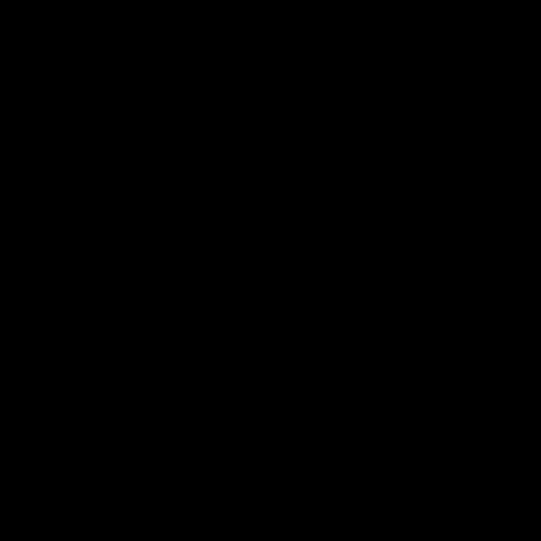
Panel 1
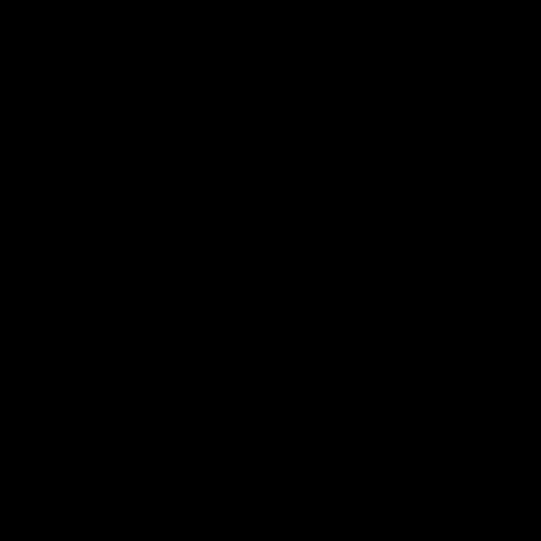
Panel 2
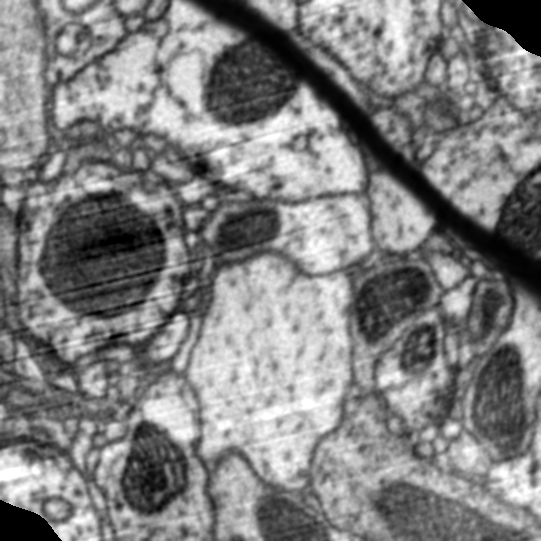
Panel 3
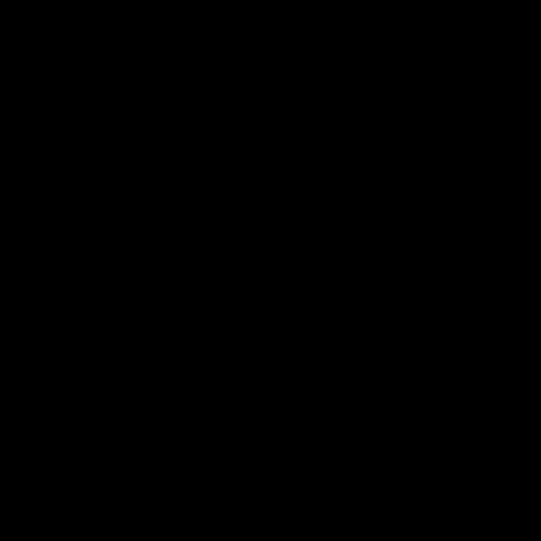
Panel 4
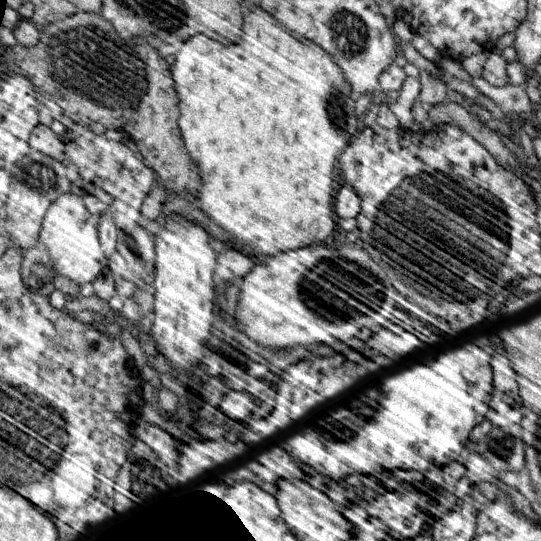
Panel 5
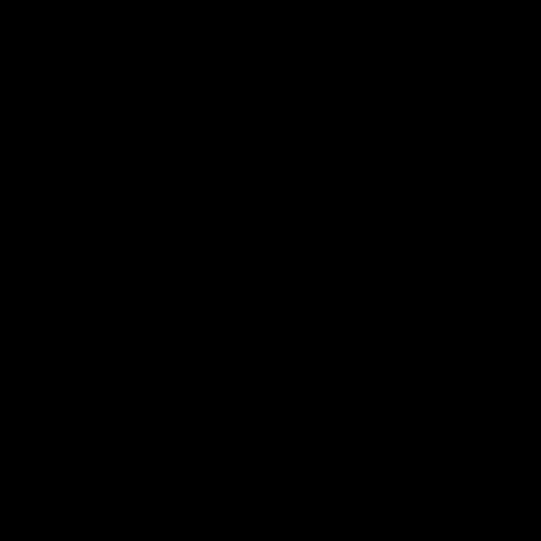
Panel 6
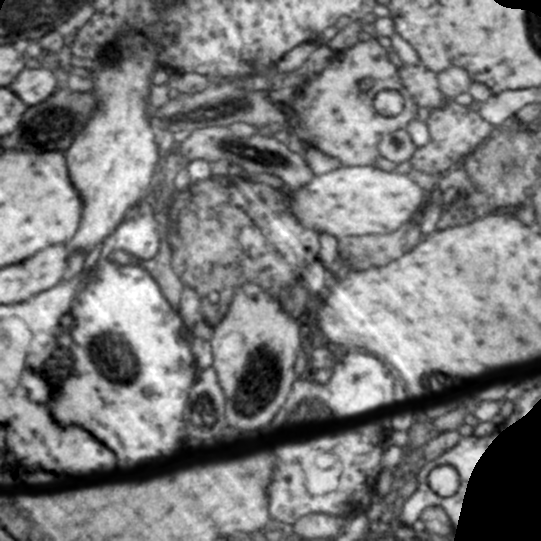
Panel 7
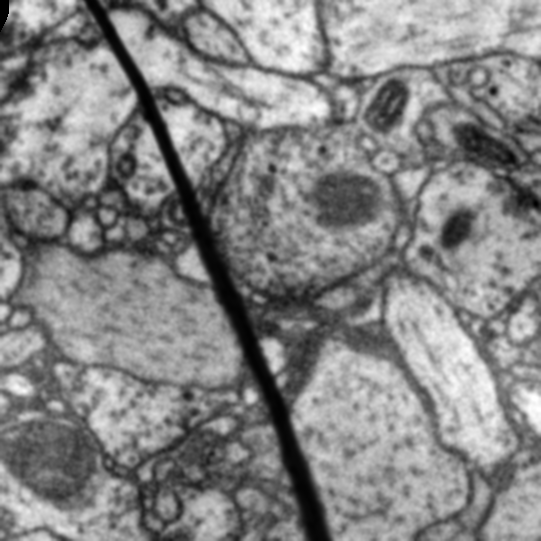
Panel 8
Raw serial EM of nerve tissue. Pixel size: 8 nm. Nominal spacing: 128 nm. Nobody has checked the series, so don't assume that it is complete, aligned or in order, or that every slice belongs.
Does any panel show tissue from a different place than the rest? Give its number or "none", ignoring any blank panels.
none

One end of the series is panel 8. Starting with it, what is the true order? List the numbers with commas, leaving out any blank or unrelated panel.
8, 7, 5, 3

